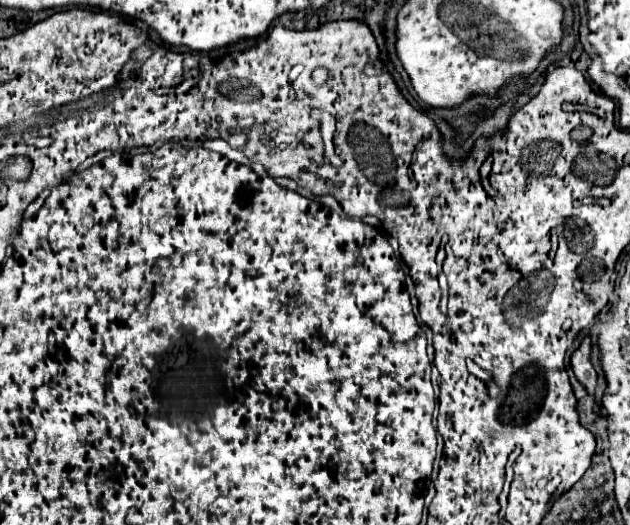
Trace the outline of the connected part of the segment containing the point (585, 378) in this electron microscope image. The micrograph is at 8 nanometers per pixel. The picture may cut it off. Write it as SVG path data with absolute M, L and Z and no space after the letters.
M584 338L580 346L574 350L570 358L570 368L574 370L576 378L584 384L586 392L592 396L596 390L596 370L590 364L590 338Z

